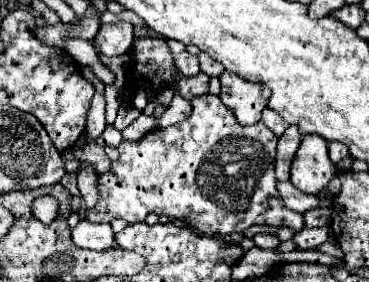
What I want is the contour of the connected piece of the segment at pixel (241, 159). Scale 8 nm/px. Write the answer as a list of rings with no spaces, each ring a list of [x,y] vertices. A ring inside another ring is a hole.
[[[197,96],[197,100],[191,104],[193,112],[187,120],[169,128],[151,130],[137,142],[123,140],[117,146],[121,156],[119,160],[111,162],[111,170],[107,174],[99,174],[101,198],[93,210],[87,210],[85,218],[91,222],[113,222],[115,218],[123,218],[129,224],[135,224],[143,222],[147,214],[155,212],[159,216],[173,216],[183,220],[205,236],[245,232],[251,226],[287,226],[295,232],[303,230],[303,214],[285,208],[275,188],[273,162],[277,136],[273,136],[273,132],[269,132],[263,122],[253,126],[237,124],[237,120],[233,120],[233,112],[221,104],[219,96]]]

